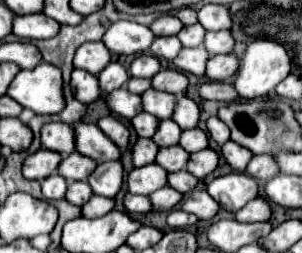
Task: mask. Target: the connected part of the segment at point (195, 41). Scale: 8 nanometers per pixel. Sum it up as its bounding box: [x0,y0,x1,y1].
[178,24,206,48]

